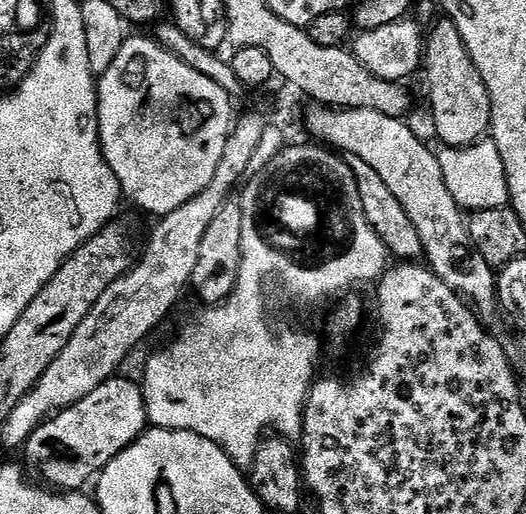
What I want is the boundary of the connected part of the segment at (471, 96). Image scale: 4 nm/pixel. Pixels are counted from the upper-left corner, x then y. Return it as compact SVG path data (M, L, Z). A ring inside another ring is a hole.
M447 16L441 19L431 34L429 31L424 53L424 73L430 94L430 112L434 115L434 132L446 148L467 148L477 144L491 131L491 96L456 24Z

